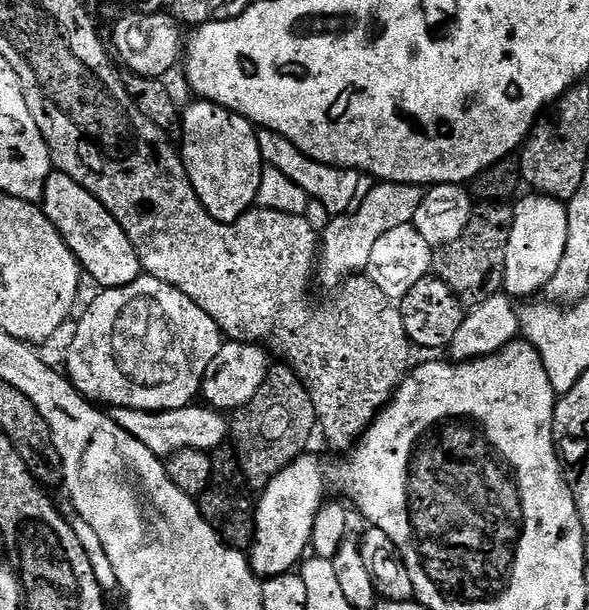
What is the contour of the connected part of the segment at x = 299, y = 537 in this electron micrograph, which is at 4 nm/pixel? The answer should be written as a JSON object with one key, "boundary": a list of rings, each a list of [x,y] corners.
{"boundary":[[[310,454],[296,456],[288,468],[278,472],[269,482],[269,486],[262,489],[260,496],[263,497],[260,500],[258,497],[257,507],[255,508],[255,539],[251,541],[249,549],[251,568],[260,578],[280,576],[292,571],[304,559],[305,553],[303,551],[308,551],[313,534],[314,519],[317,518],[319,509],[325,503],[323,468]]]}

